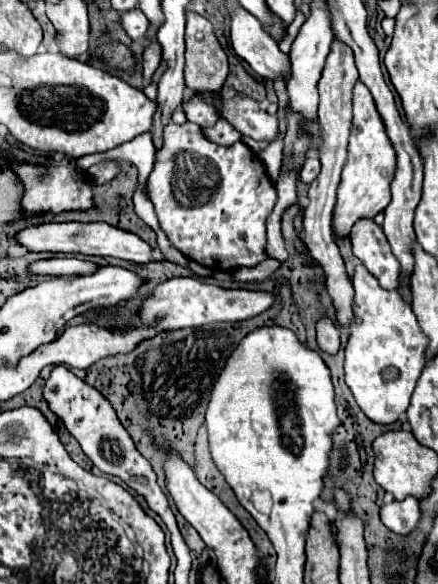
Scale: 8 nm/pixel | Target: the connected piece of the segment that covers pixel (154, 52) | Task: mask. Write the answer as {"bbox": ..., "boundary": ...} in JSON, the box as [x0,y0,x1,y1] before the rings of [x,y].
{"bbox":[143,44,161,84],"boundary":[[[151,44],[151,48],[147,48],[147,52],[143,54],[143,80],[145,80],[145,84],[151,84],[151,76],[159,68],[159,62],[161,62],[161,46]]]}

